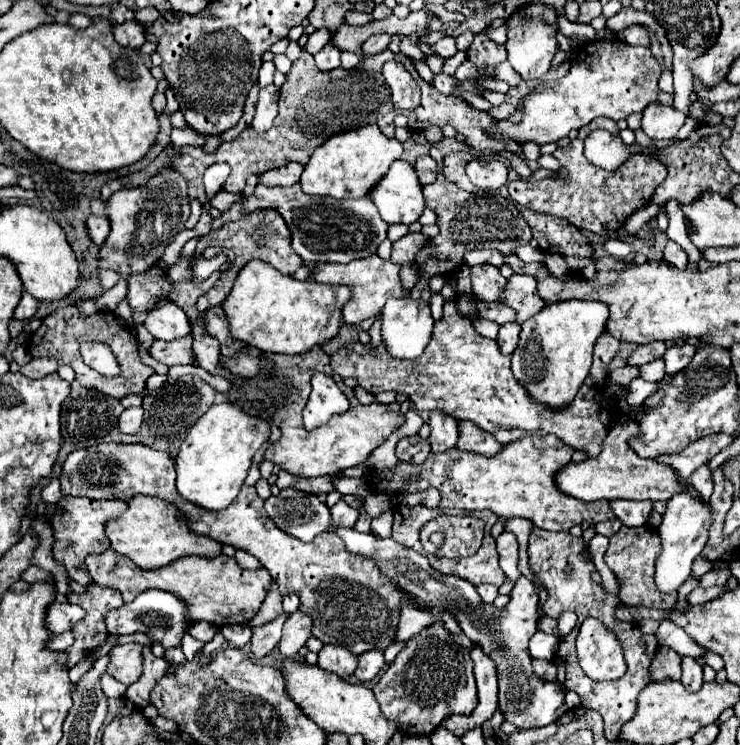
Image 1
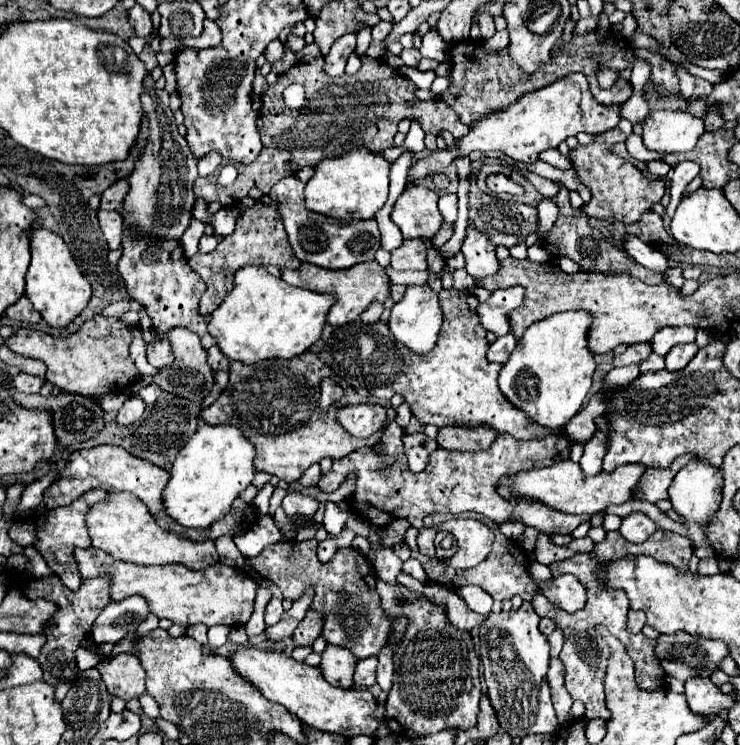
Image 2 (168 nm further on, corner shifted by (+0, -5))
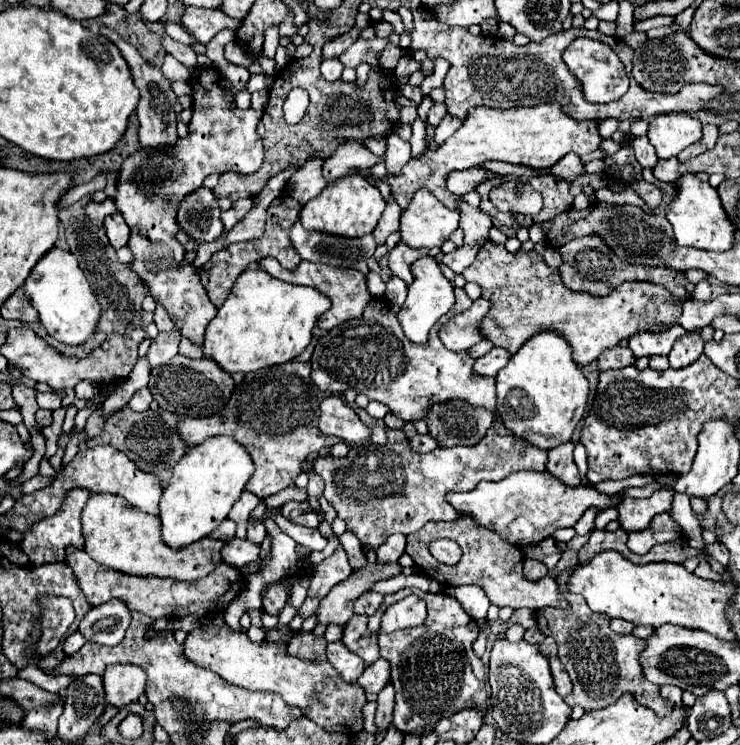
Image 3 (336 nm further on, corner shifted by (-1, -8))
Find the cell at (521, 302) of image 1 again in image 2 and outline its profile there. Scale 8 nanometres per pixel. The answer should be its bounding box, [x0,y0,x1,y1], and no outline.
[477,286,523,336]

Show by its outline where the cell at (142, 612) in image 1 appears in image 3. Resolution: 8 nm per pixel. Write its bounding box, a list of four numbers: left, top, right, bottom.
[78,599,132,645]

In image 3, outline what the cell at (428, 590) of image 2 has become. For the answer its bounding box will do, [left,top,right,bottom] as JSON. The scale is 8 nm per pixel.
[316,551,402,625]

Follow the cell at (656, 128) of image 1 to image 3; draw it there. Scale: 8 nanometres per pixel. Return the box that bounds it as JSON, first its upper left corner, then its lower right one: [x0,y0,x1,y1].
[648,115,702,159]

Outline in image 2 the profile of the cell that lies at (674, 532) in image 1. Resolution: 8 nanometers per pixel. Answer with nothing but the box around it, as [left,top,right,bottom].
[669,456,723,544]

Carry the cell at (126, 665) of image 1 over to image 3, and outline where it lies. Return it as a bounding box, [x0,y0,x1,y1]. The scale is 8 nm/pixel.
[102,663,146,707]

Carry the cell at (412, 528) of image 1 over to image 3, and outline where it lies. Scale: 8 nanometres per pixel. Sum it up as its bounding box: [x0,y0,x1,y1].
[406,517,570,609]

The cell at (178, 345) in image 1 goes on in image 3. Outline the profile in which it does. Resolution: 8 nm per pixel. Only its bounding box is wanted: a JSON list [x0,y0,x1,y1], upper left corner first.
[148,331,180,367]

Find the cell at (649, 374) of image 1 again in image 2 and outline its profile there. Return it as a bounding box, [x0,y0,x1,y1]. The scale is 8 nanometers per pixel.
[639,354,665,372]

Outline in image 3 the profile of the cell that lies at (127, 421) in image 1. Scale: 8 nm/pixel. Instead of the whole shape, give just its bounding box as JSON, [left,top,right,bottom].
[128,387,152,411]

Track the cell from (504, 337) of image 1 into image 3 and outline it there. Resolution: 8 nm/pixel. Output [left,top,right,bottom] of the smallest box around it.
[474,347,510,377]

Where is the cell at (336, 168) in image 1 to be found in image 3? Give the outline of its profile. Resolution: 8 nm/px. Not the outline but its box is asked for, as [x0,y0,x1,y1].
[300,171,386,237]

